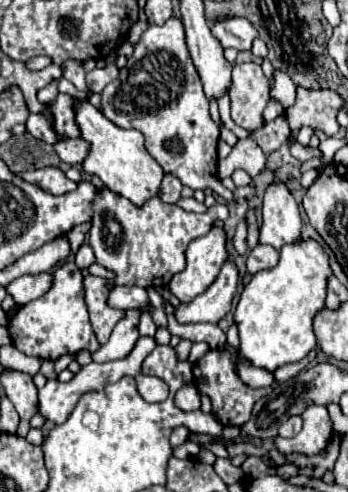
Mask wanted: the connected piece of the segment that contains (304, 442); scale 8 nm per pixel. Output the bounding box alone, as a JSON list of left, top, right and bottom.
[276,408,332,454]

